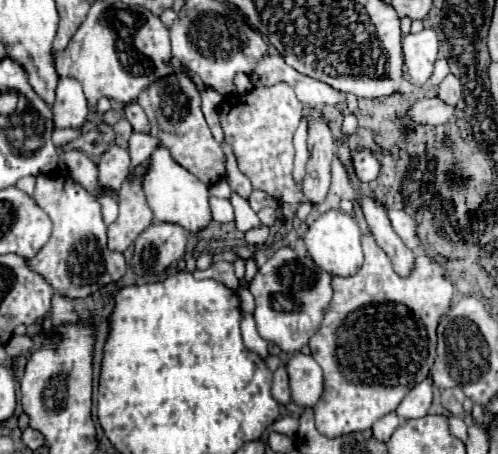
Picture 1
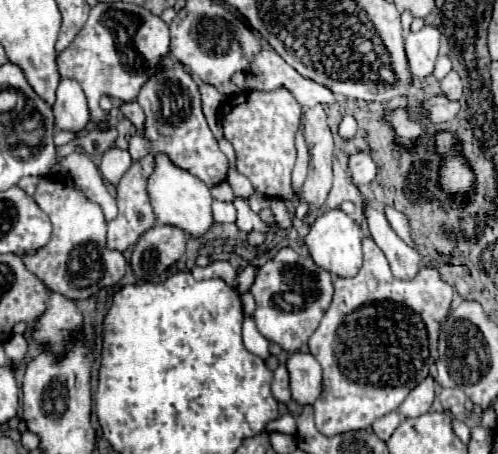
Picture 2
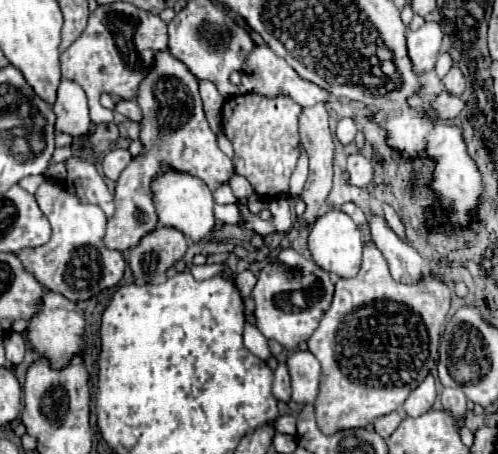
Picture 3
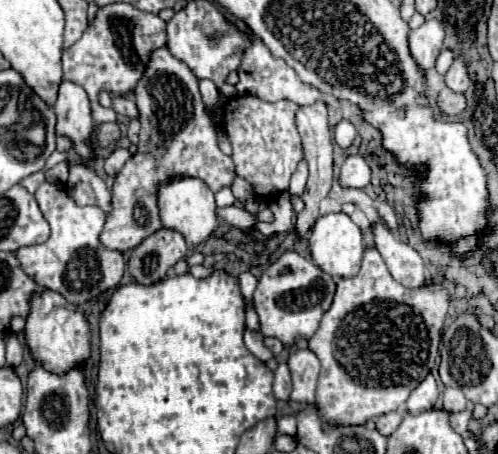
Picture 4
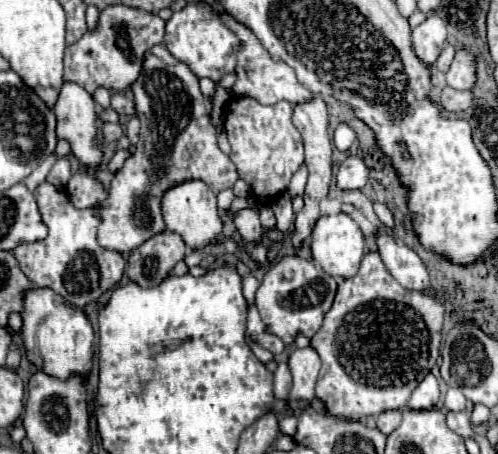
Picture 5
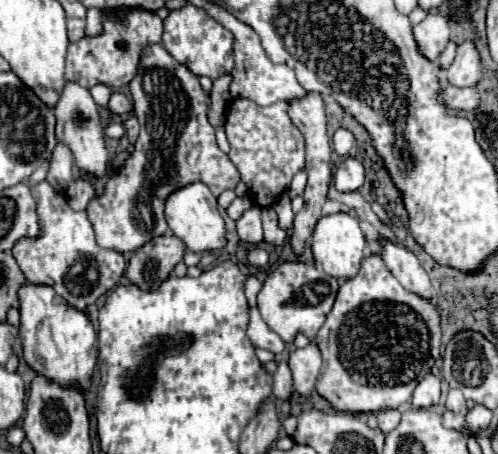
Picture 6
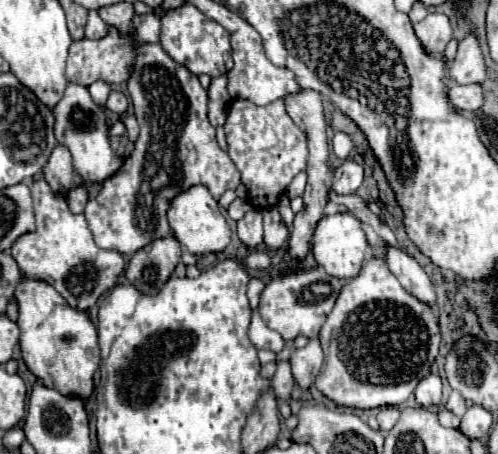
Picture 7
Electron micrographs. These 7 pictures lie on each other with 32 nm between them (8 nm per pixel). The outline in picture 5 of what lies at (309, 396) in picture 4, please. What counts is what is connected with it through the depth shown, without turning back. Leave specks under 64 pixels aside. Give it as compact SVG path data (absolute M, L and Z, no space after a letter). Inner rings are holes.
M308 346L304 350L294 350L290 354L288 360L292 378L294 378L294 386L290 392L292 400L312 400L314 398L314 386L318 380L318 372L320 372L320 356L318 352Z

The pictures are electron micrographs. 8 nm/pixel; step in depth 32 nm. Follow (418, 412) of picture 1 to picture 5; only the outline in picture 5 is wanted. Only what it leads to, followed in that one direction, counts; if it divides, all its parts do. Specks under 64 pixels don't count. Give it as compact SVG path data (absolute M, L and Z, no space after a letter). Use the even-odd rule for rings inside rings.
M428 374L428 376L416 386L416 390L412 392L412 396L410 396L410 400L408 400L408 406L410 406L412 410L426 410L426 408L436 406L438 396L440 396L438 380L434 378L434 374Z

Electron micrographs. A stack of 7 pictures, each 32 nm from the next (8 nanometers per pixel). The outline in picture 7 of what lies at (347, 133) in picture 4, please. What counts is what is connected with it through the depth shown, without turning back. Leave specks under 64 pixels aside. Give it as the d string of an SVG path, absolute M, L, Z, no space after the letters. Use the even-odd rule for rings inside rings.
M338 132L334 136L334 140L332 140L332 150L334 150L334 154L340 160L346 160L350 156L350 152L352 152L352 140L350 140L350 136L344 136L344 132Z

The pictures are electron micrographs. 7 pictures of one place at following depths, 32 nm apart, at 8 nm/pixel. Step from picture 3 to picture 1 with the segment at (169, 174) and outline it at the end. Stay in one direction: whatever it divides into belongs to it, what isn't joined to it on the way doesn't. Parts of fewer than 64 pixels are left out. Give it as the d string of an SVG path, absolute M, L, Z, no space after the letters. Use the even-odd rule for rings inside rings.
M156 148L150 156L150 172L144 176L144 192L148 198L148 206L154 212L156 222L168 222L168 224L178 224L188 232L200 232L204 230L210 220L210 194L208 186L202 184L196 176L192 176L186 168L180 168L172 160L166 148Z

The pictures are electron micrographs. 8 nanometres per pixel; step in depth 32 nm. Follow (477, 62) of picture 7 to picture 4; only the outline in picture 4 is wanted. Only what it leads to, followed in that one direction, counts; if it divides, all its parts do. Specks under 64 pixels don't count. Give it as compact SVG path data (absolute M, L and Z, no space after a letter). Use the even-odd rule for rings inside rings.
M462 56L454 58L454 64L446 72L446 86L452 88L454 92L466 92L466 88L472 84L472 78L466 70L466 62Z

